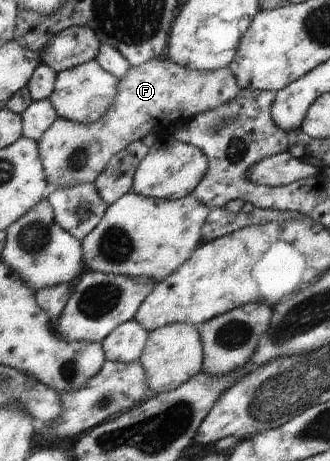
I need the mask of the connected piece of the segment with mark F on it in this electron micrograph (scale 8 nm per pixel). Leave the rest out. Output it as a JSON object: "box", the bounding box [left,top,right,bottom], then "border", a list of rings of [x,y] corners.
{"box":[38,59,243,189],"border":[[[150,59],[140,67],[131,67],[126,77],[120,80],[114,103],[100,117],[100,121],[84,125],[67,119],[56,118],[52,125],[42,134],[38,144],[40,163],[46,174],[46,181],[51,189],[57,187],[74,187],[83,183],[93,183],[108,162],[130,143],[142,140],[148,133],[157,132],[160,136],[167,134],[171,128],[180,126],[185,120],[192,119],[198,113],[214,109],[226,101],[236,99],[242,93],[243,87],[238,85],[230,66],[218,71],[194,71],[164,59]]]}

